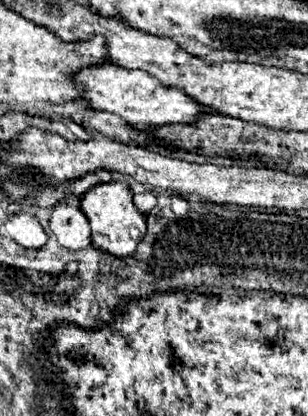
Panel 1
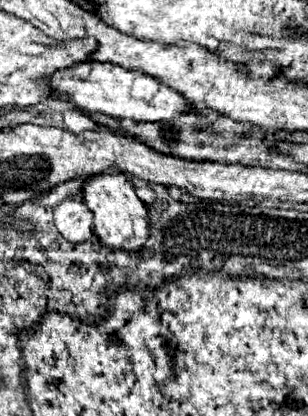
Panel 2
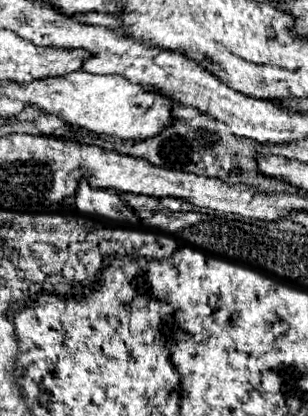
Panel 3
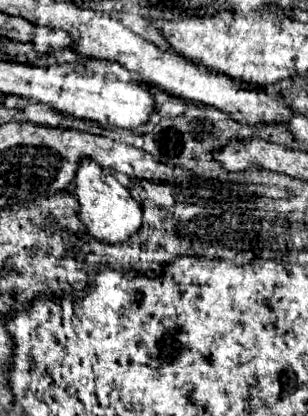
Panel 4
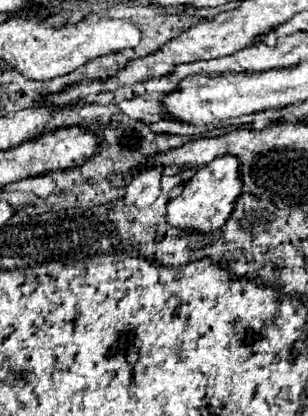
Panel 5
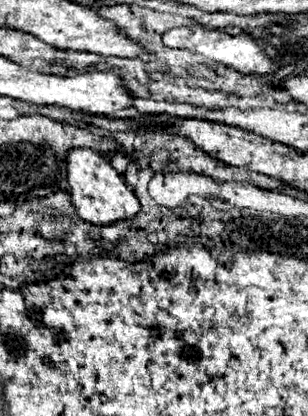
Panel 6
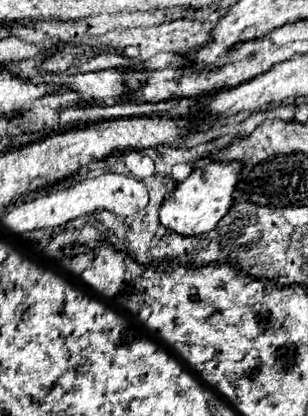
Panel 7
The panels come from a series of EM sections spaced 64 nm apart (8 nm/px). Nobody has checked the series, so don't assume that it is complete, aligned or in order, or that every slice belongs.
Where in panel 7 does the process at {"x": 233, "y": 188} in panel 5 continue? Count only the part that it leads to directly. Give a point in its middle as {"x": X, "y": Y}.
{"x": 196, "y": 206}

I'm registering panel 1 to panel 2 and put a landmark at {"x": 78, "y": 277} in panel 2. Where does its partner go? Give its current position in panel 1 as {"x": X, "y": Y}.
{"x": 75, "y": 278}

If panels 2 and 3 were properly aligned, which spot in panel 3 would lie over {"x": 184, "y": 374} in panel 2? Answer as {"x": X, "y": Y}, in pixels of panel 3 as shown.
{"x": 184, "y": 358}

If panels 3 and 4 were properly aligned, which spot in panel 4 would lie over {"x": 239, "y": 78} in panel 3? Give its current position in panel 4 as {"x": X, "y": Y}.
{"x": 241, "y": 68}

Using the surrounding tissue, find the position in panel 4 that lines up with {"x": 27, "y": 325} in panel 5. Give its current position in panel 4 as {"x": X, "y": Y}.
{"x": 287, "y": 322}

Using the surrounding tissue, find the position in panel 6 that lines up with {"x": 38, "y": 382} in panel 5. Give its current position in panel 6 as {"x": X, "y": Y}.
{"x": 264, "y": 383}

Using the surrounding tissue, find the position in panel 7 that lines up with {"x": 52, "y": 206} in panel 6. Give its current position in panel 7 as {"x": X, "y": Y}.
{"x": 246, "y": 216}

